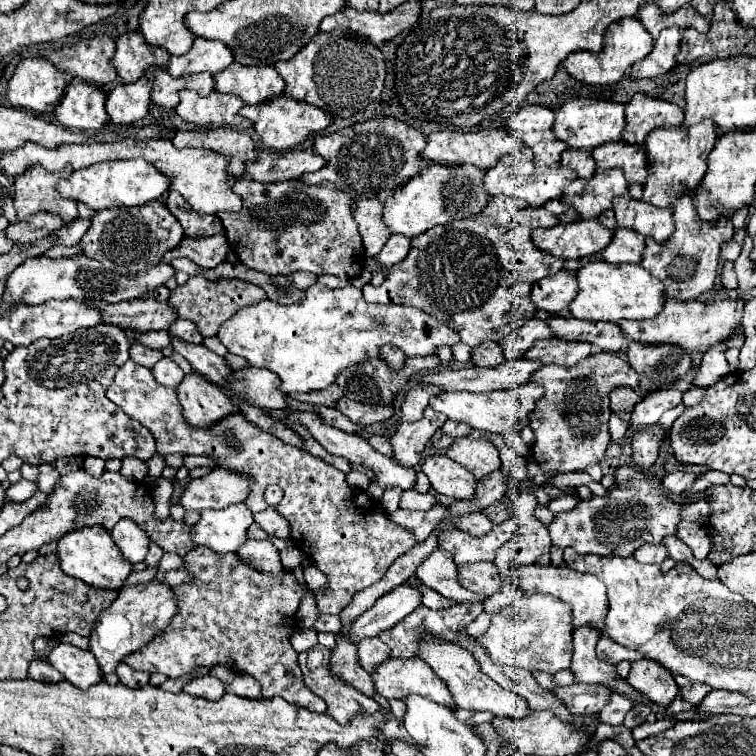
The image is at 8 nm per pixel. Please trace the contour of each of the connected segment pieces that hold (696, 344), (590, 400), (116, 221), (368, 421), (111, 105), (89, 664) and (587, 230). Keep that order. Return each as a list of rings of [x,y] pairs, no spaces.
[[[666,299],[662,311],[654,319],[638,319],[638,321],[622,319],[618,321],[618,327],[622,329],[628,341],[640,341],[648,345],[672,343],[690,351],[706,351],[714,343],[732,335],[732,329],[742,319],[742,307],[744,301],[730,301],[730,299],[714,301],[714,303],[702,303],[702,301],[678,303],[674,299]]]
[[[610,351],[594,353],[574,367],[546,365],[534,371],[530,381],[544,387],[544,397],[530,413],[530,427],[534,431],[530,455],[536,459],[546,477],[554,477],[564,471],[582,471],[600,463],[610,445],[608,418],[612,412],[610,409],[606,411],[608,393],[626,385],[638,389],[636,371]]]
[[[162,201],[146,203],[142,207],[120,207],[120,209],[106,209],[98,211],[92,217],[92,223],[84,237],[80,239],[78,247],[82,255],[100,261],[106,269],[114,269],[120,275],[138,275],[150,267],[156,267],[162,255],[184,239],[182,225],[178,219],[164,207]]]
[[[340,399],[334,405],[338,411],[342,411],[346,417],[350,417],[354,423],[362,423],[362,425],[372,425],[372,423],[380,423],[392,417],[394,409],[388,407],[370,407],[370,405],[358,405],[352,403],[348,399]]]
[[[140,77],[134,83],[118,85],[106,99],[106,111],[114,125],[130,125],[148,115],[150,81]]]
[[[58,643],[50,651],[48,661],[66,677],[66,681],[80,689],[88,689],[102,681],[102,673],[98,673],[98,663],[92,651],[84,651],[68,643]]]
[[[578,219],[572,223],[558,223],[550,229],[534,229],[532,241],[538,249],[560,259],[582,259],[604,249],[614,231],[602,227],[596,219]]]

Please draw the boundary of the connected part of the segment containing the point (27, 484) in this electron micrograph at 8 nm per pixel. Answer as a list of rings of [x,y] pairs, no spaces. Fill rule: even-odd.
[[[22,479],[22,481],[14,483],[14,485],[12,485],[12,487],[6,491],[6,497],[8,497],[10,501],[22,503],[22,501],[30,499],[34,493],[38,493],[38,485],[36,485],[36,483],[32,483],[32,481]]]

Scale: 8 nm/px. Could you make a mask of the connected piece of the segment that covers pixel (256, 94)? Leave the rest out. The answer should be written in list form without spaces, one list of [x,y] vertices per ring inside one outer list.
[[[232,63],[214,75],[216,91],[238,95],[246,105],[258,105],[284,93],[284,81],[274,67],[242,67]]]

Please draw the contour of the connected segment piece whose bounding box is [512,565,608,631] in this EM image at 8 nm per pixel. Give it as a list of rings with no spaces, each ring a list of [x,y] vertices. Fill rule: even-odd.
[[[530,565],[530,567],[512,567],[512,577],[516,577],[522,593],[526,596],[534,594],[550,594],[562,601],[566,601],[572,607],[572,625],[574,627],[592,627],[596,631],[604,629],[604,617],[606,617],[606,585],[596,579],[594,575],[588,573],[578,573],[568,567],[558,569],[558,567],[540,567],[540,565]]]

